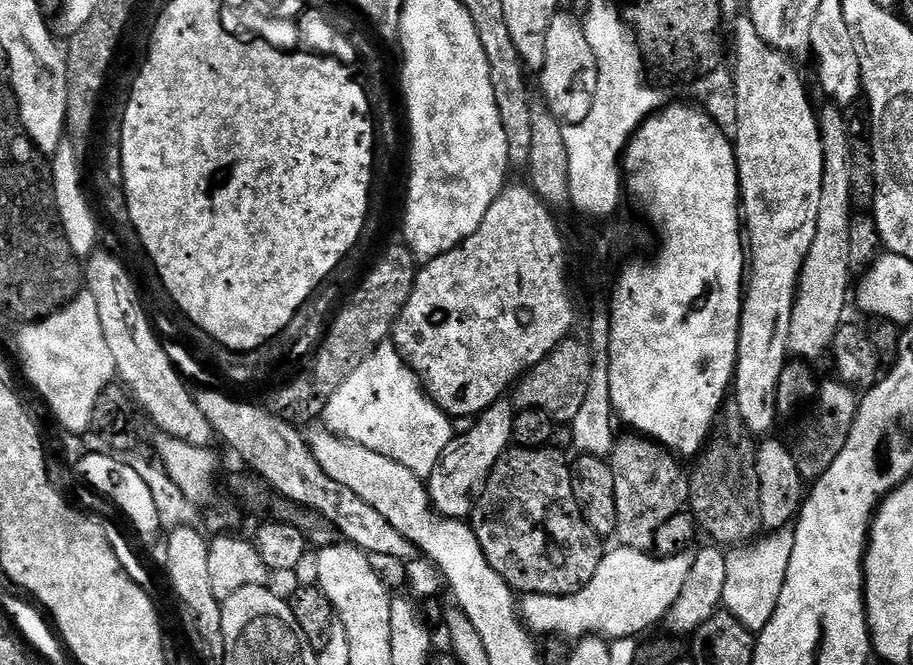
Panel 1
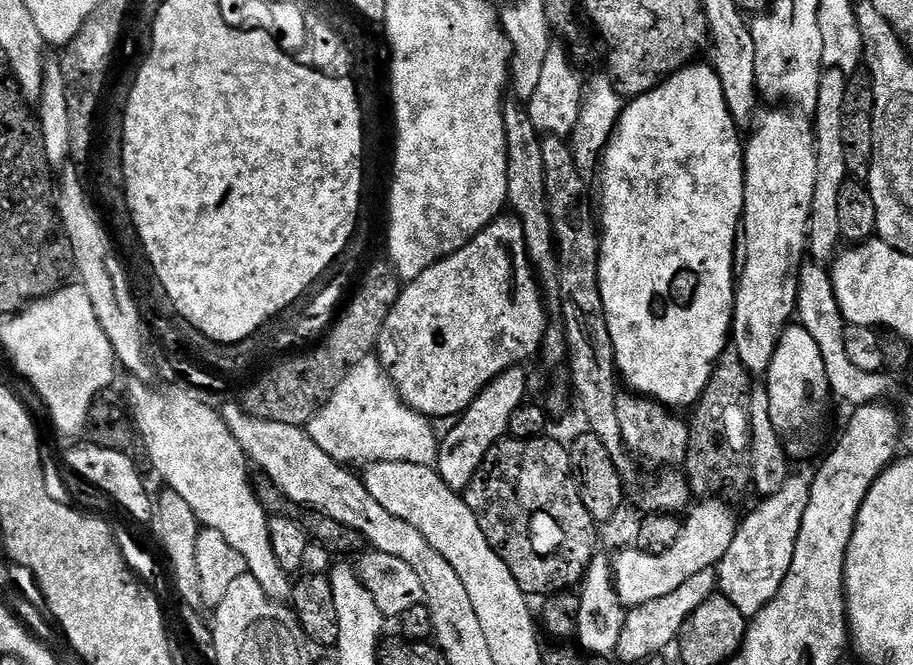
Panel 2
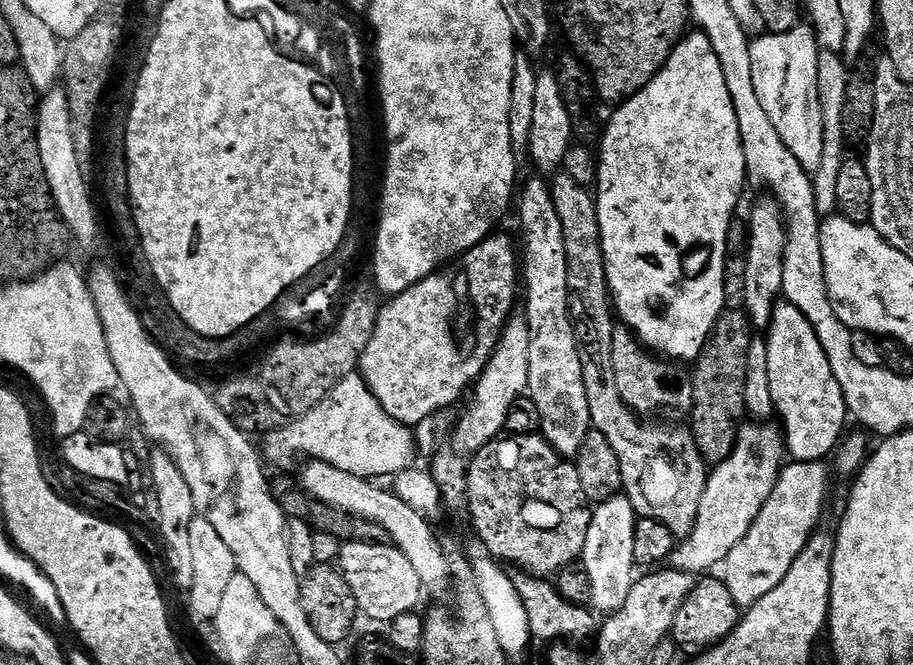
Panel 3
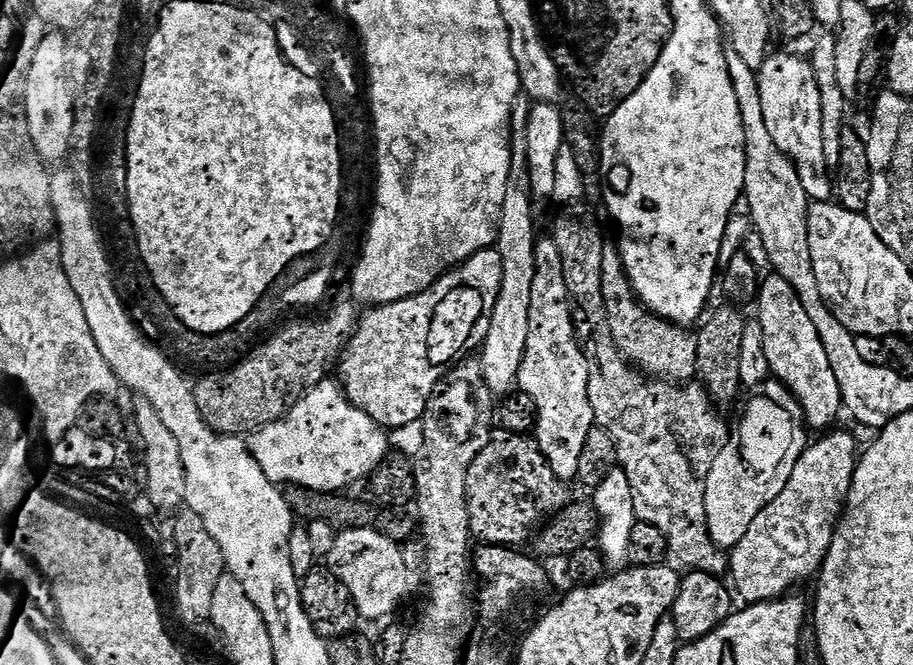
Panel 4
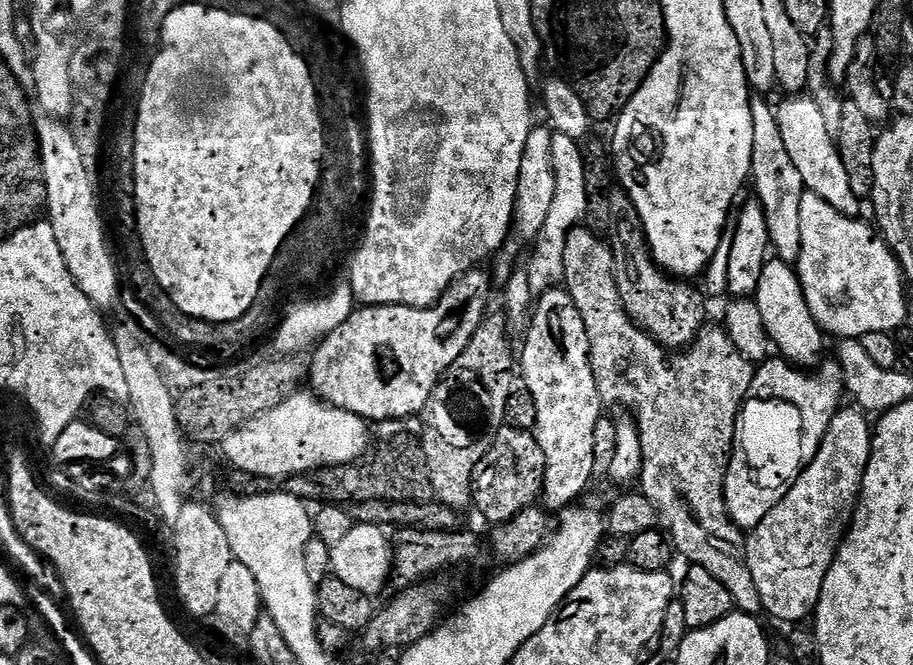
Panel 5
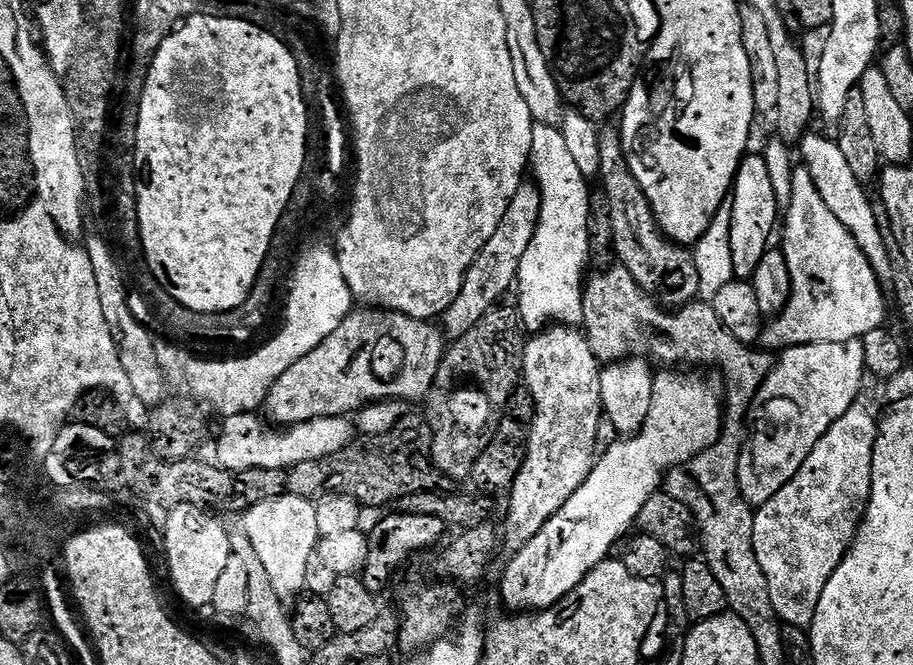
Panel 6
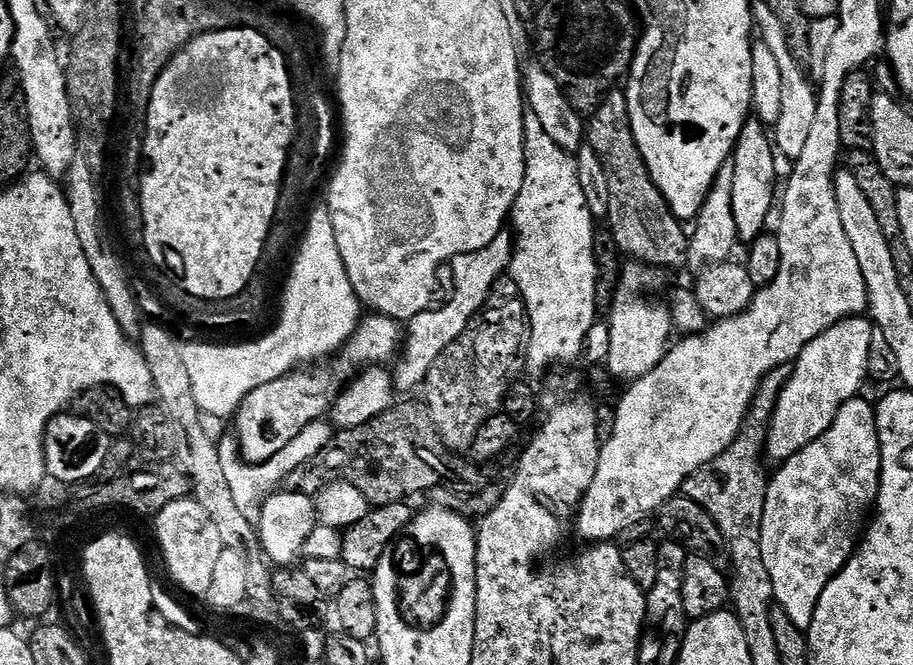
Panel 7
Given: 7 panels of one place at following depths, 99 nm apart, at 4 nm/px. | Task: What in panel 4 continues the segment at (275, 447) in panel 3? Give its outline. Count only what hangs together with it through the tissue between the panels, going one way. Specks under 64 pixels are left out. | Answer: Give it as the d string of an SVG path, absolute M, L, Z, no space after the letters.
M332 378L311 388L281 420L251 433L250 447L273 484L297 484L319 492L348 490L355 480L367 481L390 456L389 433L350 403Z

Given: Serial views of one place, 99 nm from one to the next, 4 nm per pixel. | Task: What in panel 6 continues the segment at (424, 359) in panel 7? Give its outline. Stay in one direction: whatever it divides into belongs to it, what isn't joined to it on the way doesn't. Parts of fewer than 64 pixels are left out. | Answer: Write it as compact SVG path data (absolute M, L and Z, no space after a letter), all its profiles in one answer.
M532 182L520 184L518 190L514 190L514 198L510 198L510 206L506 206L506 214L502 214L502 222L498 222L498 230L494 230L490 242L482 246L482 250L468 267L458 298L454 298L452 305L443 314L442 331L445 337L453 341L461 340L484 315L503 301L500 299L511 288L513 291L520 275L522 254L530 250L530 242L534 238L534 230L538 226L538 218L541 214L540 189Z

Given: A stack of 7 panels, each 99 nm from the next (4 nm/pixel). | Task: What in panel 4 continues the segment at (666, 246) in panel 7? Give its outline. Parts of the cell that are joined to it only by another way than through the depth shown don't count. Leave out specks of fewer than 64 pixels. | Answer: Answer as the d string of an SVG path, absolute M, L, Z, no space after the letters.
M606 270L602 274L602 302L604 303L604 321L610 326L612 341L622 353L629 364L635 366L641 373L657 380L669 382L688 382L697 375L696 363L698 362L698 338L691 327L674 324L640 303L636 291L632 289L632 281L627 272L623 270Z

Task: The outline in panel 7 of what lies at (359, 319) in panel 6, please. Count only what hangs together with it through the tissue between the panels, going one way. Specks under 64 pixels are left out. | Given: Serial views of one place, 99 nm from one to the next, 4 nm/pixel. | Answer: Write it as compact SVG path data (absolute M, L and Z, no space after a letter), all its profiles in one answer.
M368 314L361 319L356 333L335 353L331 361L332 372L328 368L320 368L315 376L314 373L308 372L312 370L297 370L274 382L266 382L266 386L250 390L234 417L234 435L244 461L248 464L261 464L274 458L274 454L290 446L290 442L294 442L294 438L298 438L298 434L302 434L306 426L310 426L315 420L325 419L338 397L336 384L343 385L351 381L357 374L363 373L360 372L363 368L368 368L371 364L384 364L388 359L391 361L401 348L401 325L389 316Z

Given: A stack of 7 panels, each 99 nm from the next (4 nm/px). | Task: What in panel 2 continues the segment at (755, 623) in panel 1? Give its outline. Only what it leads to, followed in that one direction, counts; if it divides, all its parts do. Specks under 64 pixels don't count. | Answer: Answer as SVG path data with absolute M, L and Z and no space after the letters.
M796 474L789 475L787 482L772 496L763 497L760 505L739 521L734 542L718 565L718 588L742 614L757 616L778 594L790 562L794 558L794 546L798 542L798 530L802 526L802 514L810 502L811 483Z

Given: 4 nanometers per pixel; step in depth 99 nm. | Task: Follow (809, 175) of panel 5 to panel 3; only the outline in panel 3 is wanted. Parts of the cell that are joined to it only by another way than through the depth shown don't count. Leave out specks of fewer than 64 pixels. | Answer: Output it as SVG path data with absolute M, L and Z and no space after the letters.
M804 22L789 32L755 37L750 50L758 102L762 102L762 110L766 110L774 130L778 130L778 138L786 142L786 150L798 158L802 170L809 174L816 173L822 163L823 118L818 98L818 60L821 51L816 43L815 31Z

